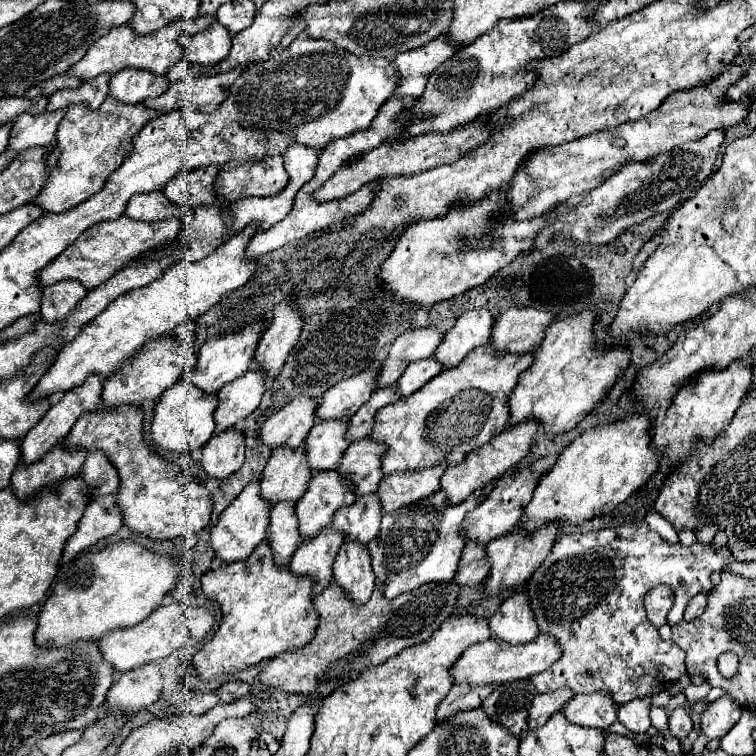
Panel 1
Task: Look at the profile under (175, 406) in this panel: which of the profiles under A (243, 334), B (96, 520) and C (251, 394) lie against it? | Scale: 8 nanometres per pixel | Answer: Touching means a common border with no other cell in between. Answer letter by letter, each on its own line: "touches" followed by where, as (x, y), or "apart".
A: touches (197, 387)
B: apart
C: touches (212, 413)

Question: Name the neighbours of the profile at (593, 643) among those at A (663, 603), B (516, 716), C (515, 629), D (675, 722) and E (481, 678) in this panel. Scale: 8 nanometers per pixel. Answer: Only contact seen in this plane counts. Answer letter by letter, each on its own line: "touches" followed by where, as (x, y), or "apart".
A: touches (644, 607)
B: touches (532, 687)
C: touches (532, 611)
D: apart
E: touches (556, 659)

